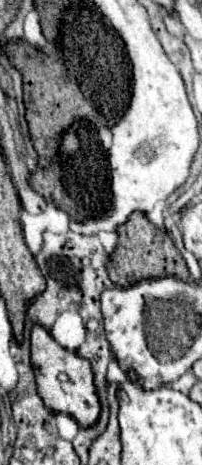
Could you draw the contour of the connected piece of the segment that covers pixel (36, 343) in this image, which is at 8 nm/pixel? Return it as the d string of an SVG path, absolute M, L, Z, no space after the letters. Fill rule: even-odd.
M34 327L32 337L32 367L38 383L38 395L42 395L42 401L46 407L54 413L66 413L80 427L92 427L98 423L100 417L100 399L94 385L94 373L88 359L82 359L76 353L66 351L64 347L58 347L54 343L54 337L44 327Z

